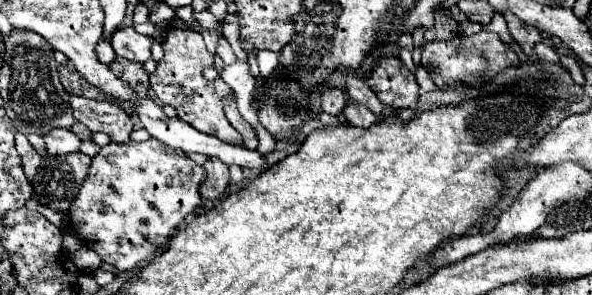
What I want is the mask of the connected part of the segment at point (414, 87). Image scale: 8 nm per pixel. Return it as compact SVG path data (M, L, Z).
M380 57L368 73L366 83L378 93L380 101L392 109L414 109L418 103L420 87L400 57Z

